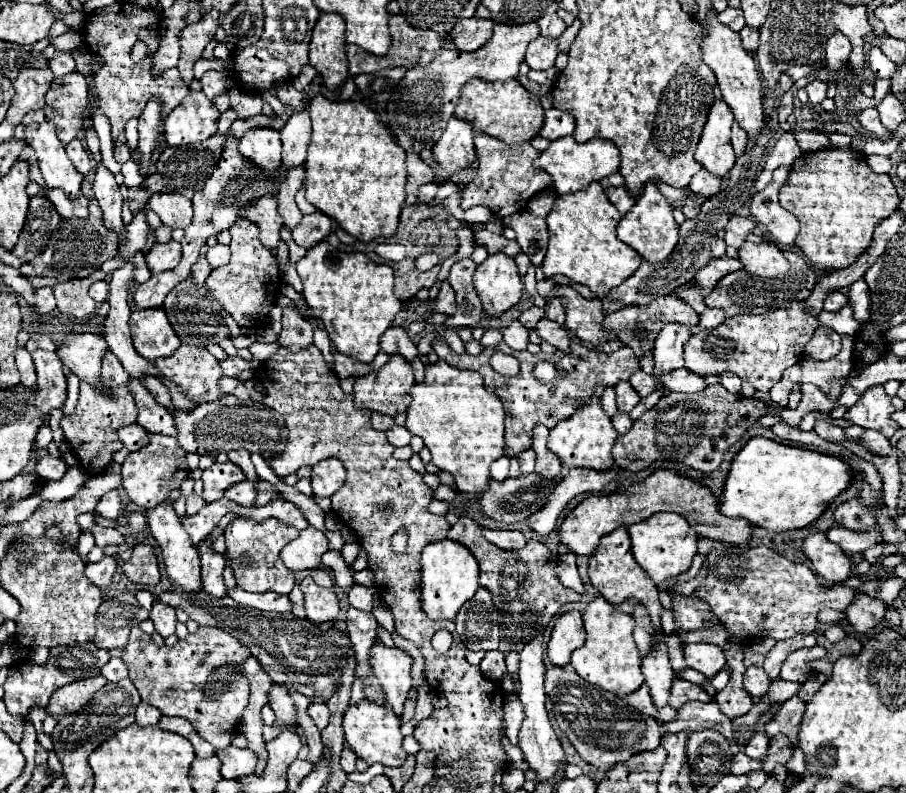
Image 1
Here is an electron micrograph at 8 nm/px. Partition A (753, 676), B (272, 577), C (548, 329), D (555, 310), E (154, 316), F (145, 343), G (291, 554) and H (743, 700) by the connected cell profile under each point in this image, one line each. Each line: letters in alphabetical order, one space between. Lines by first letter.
A
B
C
D
E F
G
H

